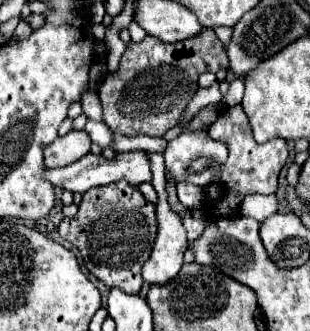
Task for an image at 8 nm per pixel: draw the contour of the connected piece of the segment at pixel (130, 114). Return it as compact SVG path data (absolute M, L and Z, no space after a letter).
M205 28L201 36L193 36L181 42L161 42L155 36L145 36L141 42L129 42L119 64L119 72L107 74L99 100L103 104L103 122L125 136L163 136L169 128L177 126L181 112L187 108L197 92L197 78L203 72L219 72L229 68L223 44L217 40L211 28Z

